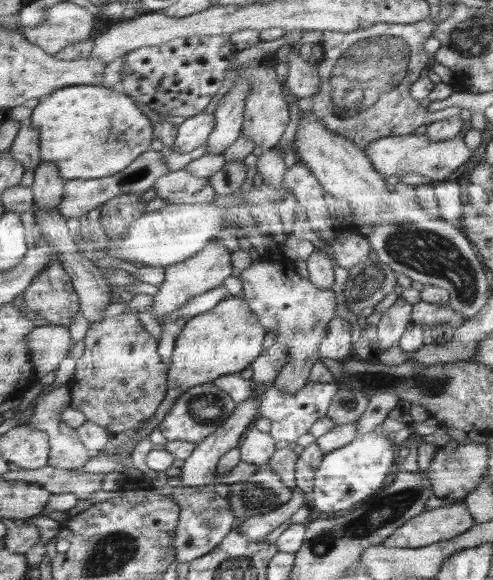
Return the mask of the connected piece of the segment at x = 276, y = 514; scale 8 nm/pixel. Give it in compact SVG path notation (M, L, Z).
M295 487L292 489L292 495L289 501L275 508L272 512L261 514L247 519L243 524L240 524L240 531L249 538L261 540L270 532L285 523L305 504L308 504L308 497L305 496L301 489Z

